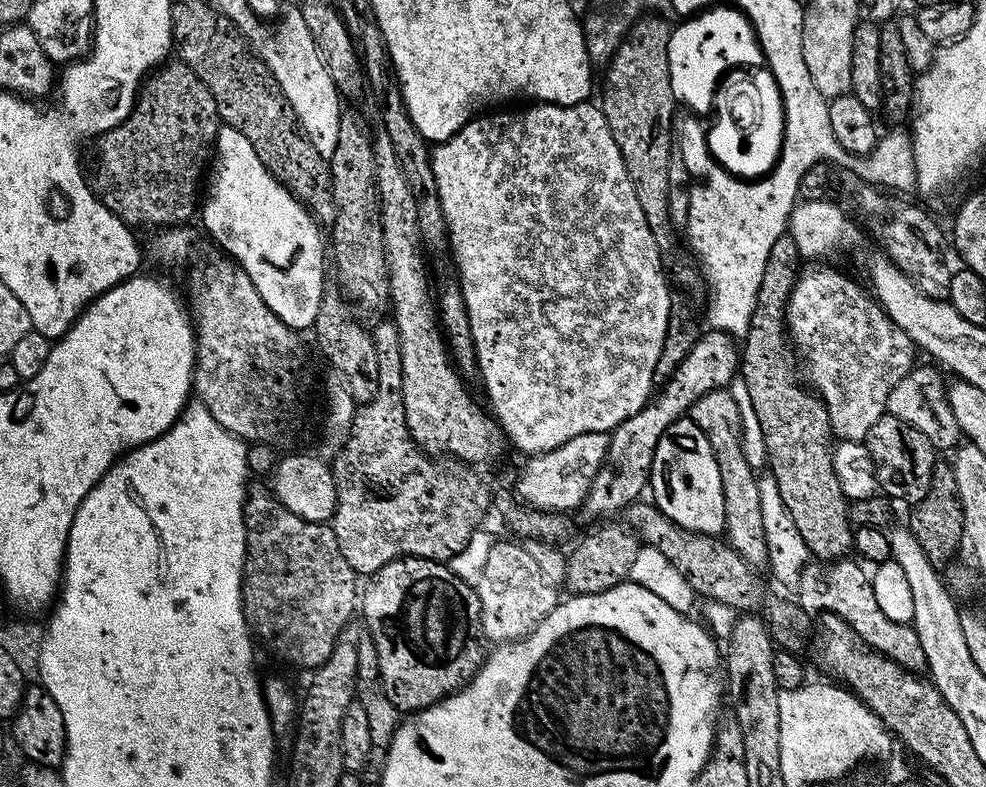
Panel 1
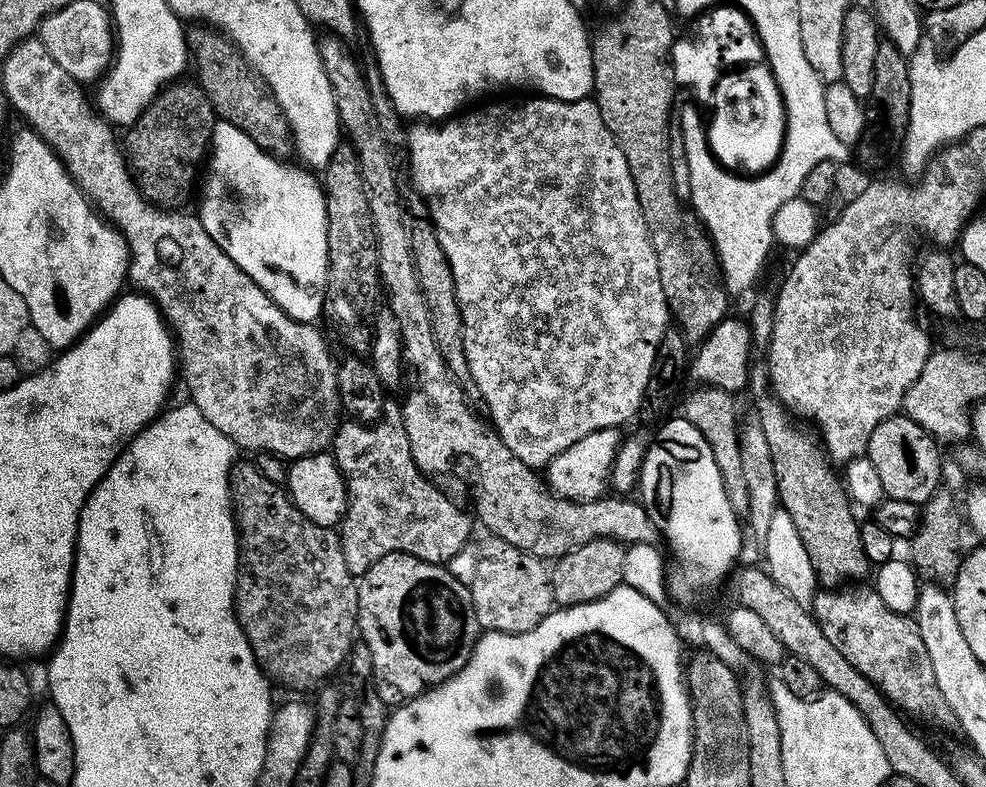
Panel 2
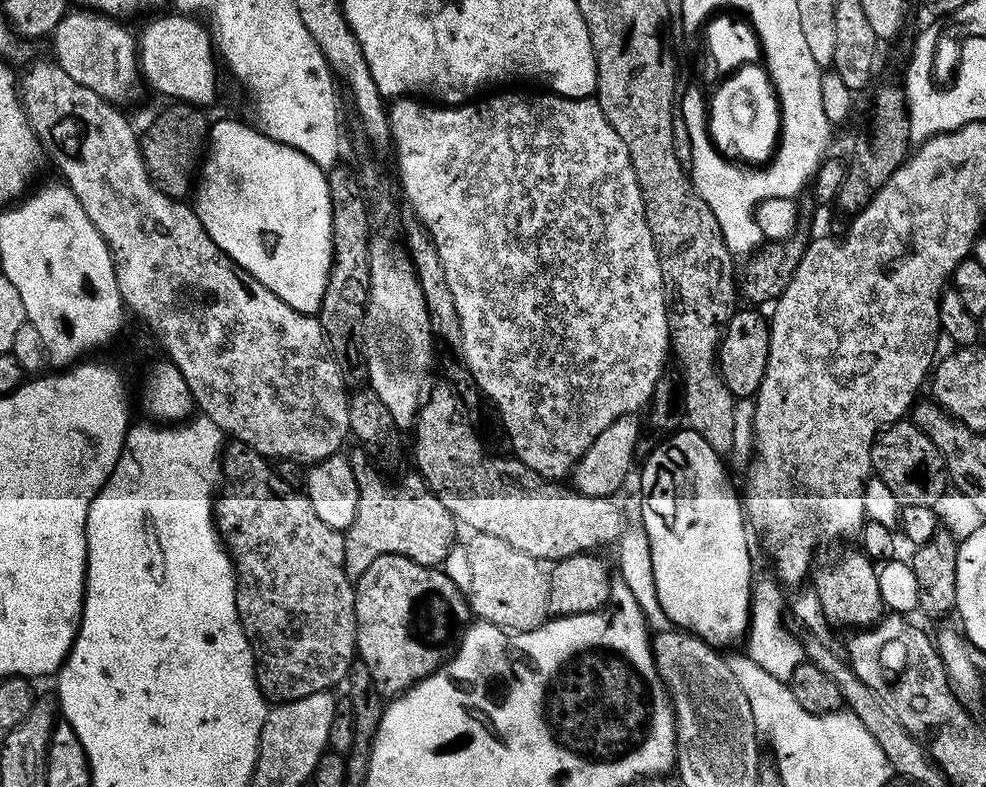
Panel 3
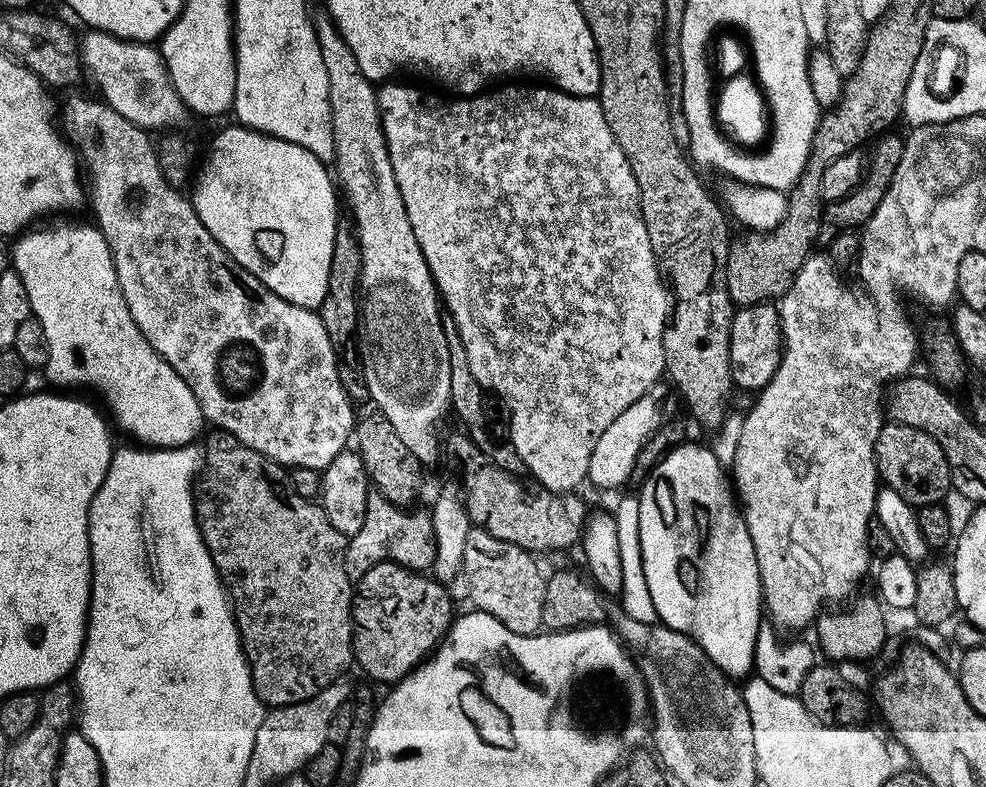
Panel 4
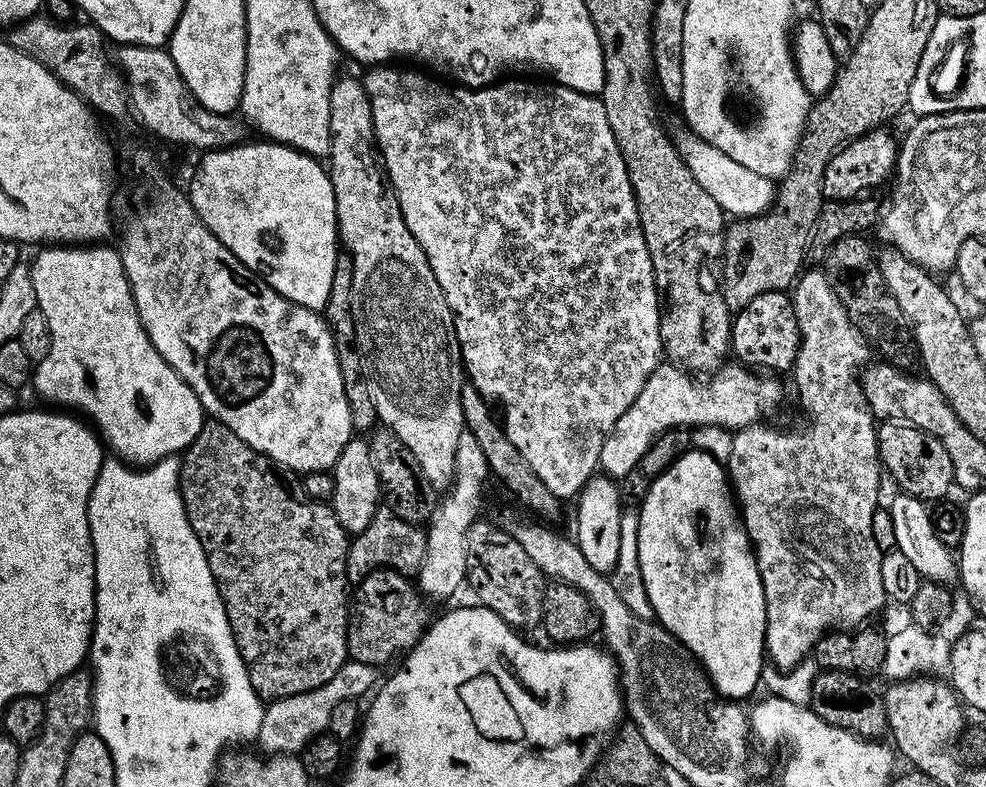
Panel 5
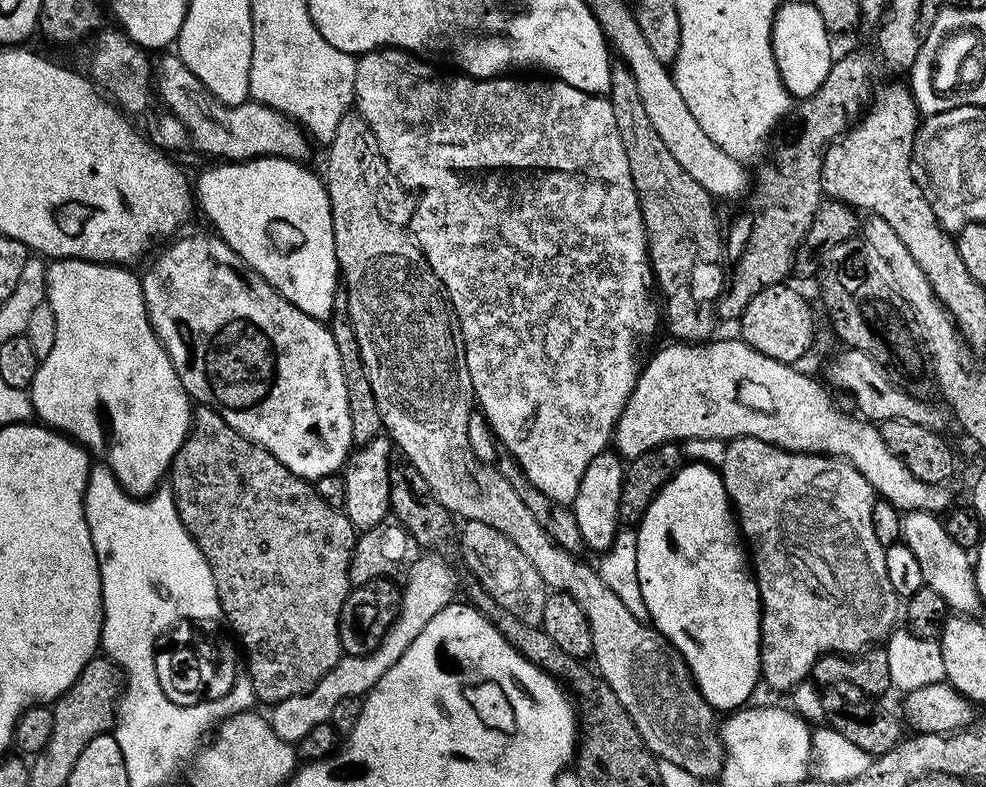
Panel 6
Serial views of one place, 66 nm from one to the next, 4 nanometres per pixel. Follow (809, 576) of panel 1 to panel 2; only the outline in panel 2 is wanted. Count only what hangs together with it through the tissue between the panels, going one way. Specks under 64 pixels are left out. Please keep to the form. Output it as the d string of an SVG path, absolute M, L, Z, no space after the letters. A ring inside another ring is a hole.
M852 586L847 590L820 590L815 595L815 600L811 605L811 611L814 613L816 620L822 626L822 630L826 634L826 638L830 638L830 642L834 642L834 646L838 646L838 650L842 650L842 654L846 654L846 662L850 662L850 666L854 666L864 677L867 678L901 713L907 714L909 717L917 716L920 720L929 720L932 724L952 724L953 716L950 706L946 704L946 700L942 696L941 690L938 688L938 682L935 681L933 663L930 662L929 651L926 650L926 645L922 642L922 635L919 633L919 626L911 615L895 612L886 606L886 602L882 602L882 598L877 594L875 587L856 588L860 586Z

